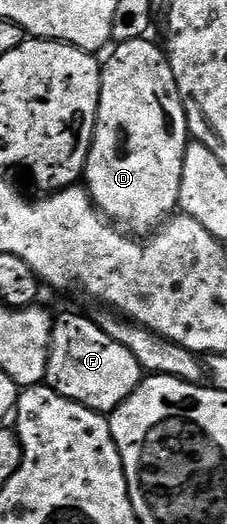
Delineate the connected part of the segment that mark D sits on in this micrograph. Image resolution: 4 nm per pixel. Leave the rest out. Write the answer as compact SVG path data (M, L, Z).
M148 37L127 40L112 47L113 55L101 67L99 112L93 143L87 156L83 185L106 218L137 236L148 236L161 229L178 209L179 180L183 176L183 156L190 144L185 109L171 72L169 55Z

